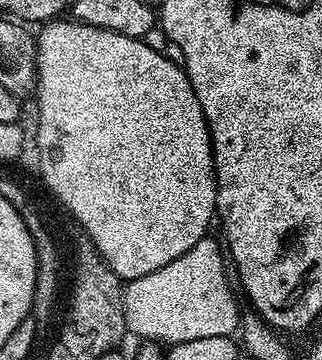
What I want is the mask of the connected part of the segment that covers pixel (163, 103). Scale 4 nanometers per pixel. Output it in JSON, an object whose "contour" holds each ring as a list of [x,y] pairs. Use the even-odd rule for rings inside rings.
{"contour":[[[59,17],[47,22],[37,32],[38,44],[38,163],[42,166],[42,179],[46,187],[74,214],[74,219],[86,230],[85,238],[94,244],[104,261],[123,281],[144,277],[164,269],[168,261],[176,261],[180,253],[188,253],[196,241],[207,238],[210,222],[215,222],[218,205],[218,182],[214,180],[214,150],[210,144],[210,130],[196,101],[196,93],[188,81],[185,70],[169,59],[169,54],[148,49],[145,38],[124,37],[124,33],[112,33],[108,29],[79,23],[70,17]]]}

